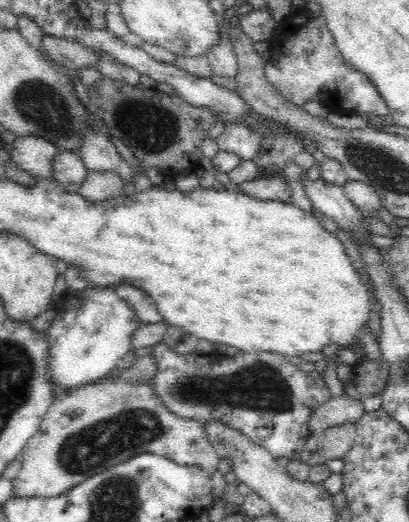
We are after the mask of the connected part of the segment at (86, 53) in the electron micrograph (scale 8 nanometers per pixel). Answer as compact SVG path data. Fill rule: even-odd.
M46 34L42 37L42 49L53 58L54 62L73 71L82 67L96 68L98 61L113 60L102 51L85 47L74 39L56 38Z

